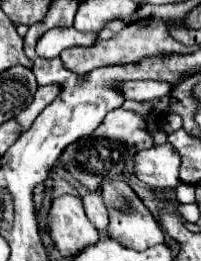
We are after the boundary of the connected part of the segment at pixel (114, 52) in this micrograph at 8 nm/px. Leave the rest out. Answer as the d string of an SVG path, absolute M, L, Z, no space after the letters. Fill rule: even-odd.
M151 18L151 20L137 20L133 24L127 24L119 34L115 34L109 40L97 42L95 46L75 46L75 48L67 48L61 52L61 60L65 64L65 68L73 70L75 74L87 74L93 68L99 66L113 66L113 64L131 64L131 62L139 62L145 56L153 56L153 54L165 54L165 52L179 52L179 42L175 42L171 46L173 38L167 38L165 42L165 22Z

